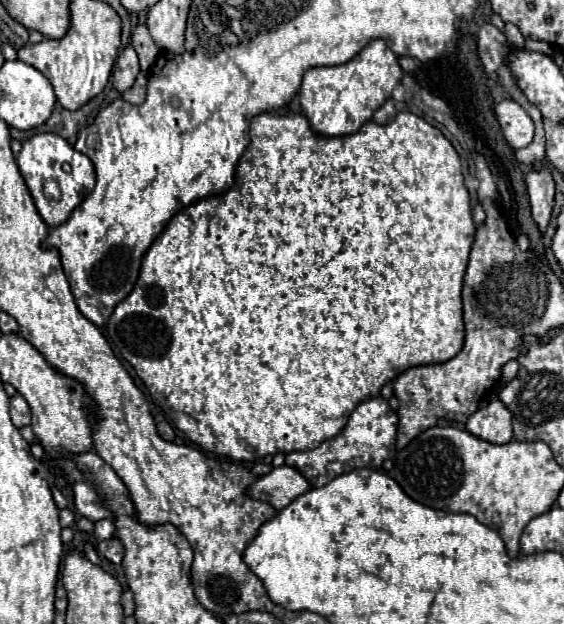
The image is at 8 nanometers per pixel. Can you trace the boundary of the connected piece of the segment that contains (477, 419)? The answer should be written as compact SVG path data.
M491 400L487 408L479 408L467 420L465 428L493 444L507 444L509 440L513 440L511 420L513 416L509 408L501 400Z

